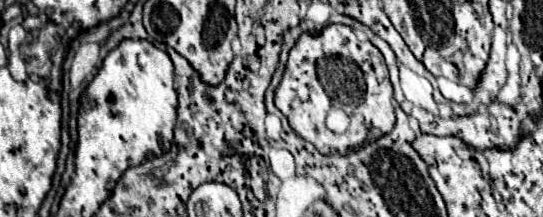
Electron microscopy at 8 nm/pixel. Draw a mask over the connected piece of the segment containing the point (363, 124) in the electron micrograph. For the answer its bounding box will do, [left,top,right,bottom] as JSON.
[275,24,395,154]

